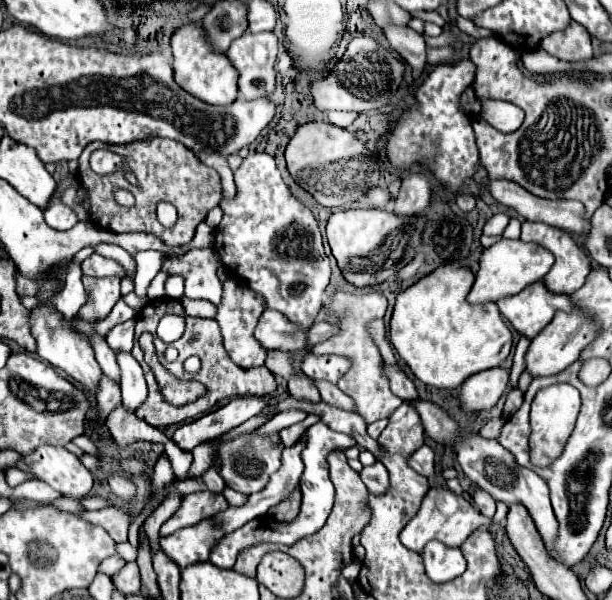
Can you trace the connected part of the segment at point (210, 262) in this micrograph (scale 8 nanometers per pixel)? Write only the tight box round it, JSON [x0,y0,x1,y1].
[163,249,223,305]

